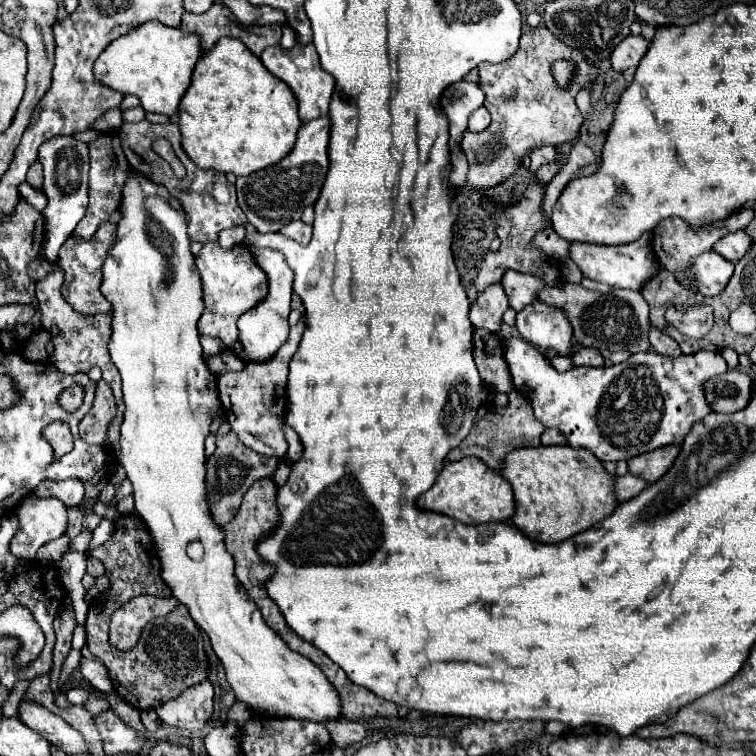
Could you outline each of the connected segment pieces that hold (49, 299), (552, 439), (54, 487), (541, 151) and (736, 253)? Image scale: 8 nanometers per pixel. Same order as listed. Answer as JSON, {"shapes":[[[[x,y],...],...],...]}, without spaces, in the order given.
{"shapes":[[[[58,264],[50,272],[50,276],[42,278],[36,284],[36,294],[38,294],[38,302],[40,302],[40,310],[42,310],[42,324],[52,334],[52,344],[54,344],[50,360],[62,374],[88,372],[92,366],[102,368],[104,380],[110,384],[112,392],[116,396],[116,402],[120,406],[120,414],[116,416],[116,420],[108,428],[108,440],[106,440],[106,444],[110,444],[110,448],[114,448],[118,452],[118,428],[120,428],[120,422],[122,422],[122,390],[120,390],[118,368],[110,360],[110,352],[106,348],[108,338],[110,338],[110,314],[88,316],[88,318],[78,316],[78,312],[74,312],[70,308],[70,304],[62,298],[62,284],[64,284],[64,270]]],[[[554,428],[544,430],[544,434],[542,434],[542,444],[544,444],[544,446],[550,446],[550,444],[564,444],[564,442],[566,442],[566,438],[562,436],[562,432],[558,432],[558,430],[554,430]]],[[[68,478],[62,482],[42,482],[36,490],[34,490],[36,498],[58,498],[62,500],[68,508],[82,504],[84,498],[84,484],[80,480]]],[[[554,146],[536,148],[536,150],[530,154],[530,160],[532,160],[532,164],[530,164],[530,172],[532,172],[532,176],[534,176],[534,172],[536,172],[542,164],[552,162],[554,156],[556,156],[556,148],[554,148]]],[[[742,230],[718,240],[718,244],[714,244],[714,250],[724,258],[728,258],[730,262],[738,262],[750,250],[750,246],[752,246],[752,238]]]]}

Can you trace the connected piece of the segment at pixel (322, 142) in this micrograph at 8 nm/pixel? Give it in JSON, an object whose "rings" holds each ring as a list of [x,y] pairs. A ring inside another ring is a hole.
{"rings":[[[330,116],[310,120],[302,124],[302,128],[298,130],[298,142],[284,160],[236,180],[238,204],[244,210],[248,222],[258,232],[262,234],[280,232],[282,226],[302,216],[304,206],[314,204],[330,166],[328,140],[330,140]]]}

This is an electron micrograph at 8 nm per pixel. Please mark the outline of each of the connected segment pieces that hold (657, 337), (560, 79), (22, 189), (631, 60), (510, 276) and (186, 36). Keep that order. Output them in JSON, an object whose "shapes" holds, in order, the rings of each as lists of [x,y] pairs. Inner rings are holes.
{"shapes":[[[[650,328],[650,344],[652,344],[654,352],[664,354],[664,356],[678,356],[678,354],[682,354],[678,342],[674,338],[670,338],[668,334],[656,330],[656,328]]],[[[566,60],[556,62],[552,72],[554,72],[554,78],[556,78],[558,86],[562,86],[562,84],[568,84],[568,82],[570,82],[570,74],[572,74],[572,70],[570,70],[570,62],[566,62]]],[[[27,182],[20,184],[18,190],[32,208],[36,208],[38,212],[44,212],[44,208],[48,204],[48,198],[46,198],[46,194],[42,190],[36,190],[36,188],[33,188]]],[[[626,36],[612,52],[610,64],[614,70],[624,72],[630,66],[638,66],[644,52],[648,50],[648,42],[642,36]]],[[[506,270],[504,278],[502,278],[502,286],[506,290],[508,302],[510,306],[520,312],[522,308],[526,308],[528,304],[538,300],[538,292],[546,286],[546,282],[538,276],[530,276],[518,270]]],[[[150,20],[110,42],[94,64],[94,76],[118,92],[136,94],[146,112],[170,116],[178,112],[200,58],[202,46],[198,34]]]]}

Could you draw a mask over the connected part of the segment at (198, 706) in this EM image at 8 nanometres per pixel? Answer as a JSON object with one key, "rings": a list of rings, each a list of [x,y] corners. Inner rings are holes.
{"rings":[[[210,680],[190,686],[182,696],[156,708],[156,714],[164,724],[184,728],[188,732],[200,732],[212,718],[214,688]]]}

